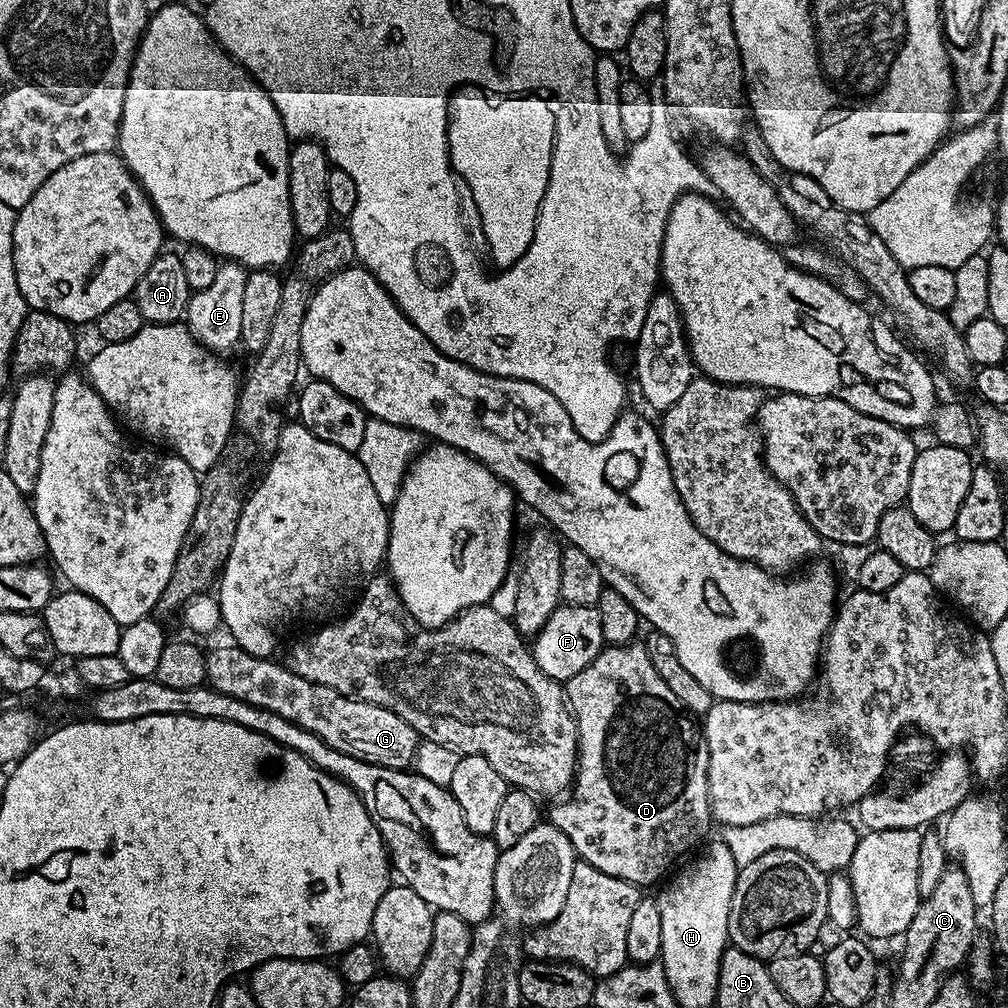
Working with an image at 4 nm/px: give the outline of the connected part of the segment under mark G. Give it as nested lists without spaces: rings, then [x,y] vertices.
[[[228,644],[221,648],[208,648],[204,657],[206,680],[214,690],[230,698],[250,702],[250,706],[282,714],[282,718],[318,734],[322,742],[334,746],[334,750],[342,754],[387,768],[408,770],[413,767],[421,737],[417,736],[414,726],[410,726],[410,722],[402,722],[398,714],[382,706],[338,694],[338,690],[330,690],[330,686],[322,686],[294,674],[283,663],[275,664],[275,659],[251,656],[246,650]]]

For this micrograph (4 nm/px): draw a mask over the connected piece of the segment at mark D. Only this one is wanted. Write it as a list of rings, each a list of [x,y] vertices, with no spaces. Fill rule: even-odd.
[[[643,643],[613,644],[605,646],[603,650],[586,666],[586,670],[578,670],[574,678],[564,684],[564,695],[572,716],[576,719],[576,737],[578,738],[578,763],[576,765],[576,779],[570,789],[569,800],[561,799],[552,809],[547,809],[547,823],[554,825],[566,838],[570,838],[572,849],[583,863],[594,866],[594,870],[602,870],[602,874],[610,874],[610,878],[622,878],[626,882],[637,886],[652,884],[660,880],[668,872],[668,867],[679,856],[684,856],[708,832],[708,824],[713,823],[712,807],[708,801],[708,751],[701,725],[694,719],[692,713],[678,702],[677,696],[662,682],[658,670],[654,670],[654,662],[650,662],[650,654]]]

